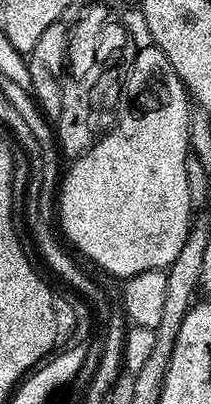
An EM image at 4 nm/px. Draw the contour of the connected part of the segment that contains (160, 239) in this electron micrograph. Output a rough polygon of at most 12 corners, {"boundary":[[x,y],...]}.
{"boundary":[[163,49],[125,85],[173,111],[116,120],[66,166],[57,221],[118,279],[168,269],[193,220],[193,109]]}

